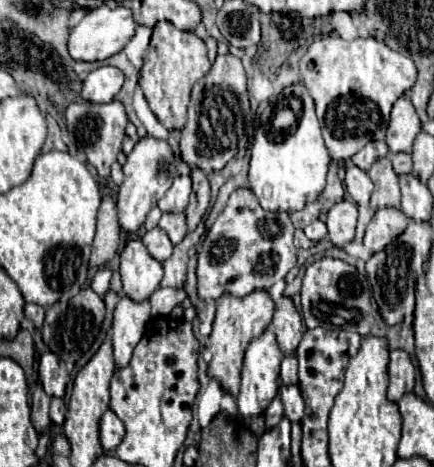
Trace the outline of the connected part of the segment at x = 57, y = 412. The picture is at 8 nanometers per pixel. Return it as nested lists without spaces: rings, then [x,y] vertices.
[[[53,399],[51,401],[51,419],[53,419],[53,423],[55,425],[61,425],[63,421],[65,421],[65,405],[63,405],[63,401],[61,399]]]

